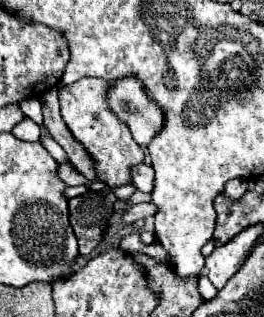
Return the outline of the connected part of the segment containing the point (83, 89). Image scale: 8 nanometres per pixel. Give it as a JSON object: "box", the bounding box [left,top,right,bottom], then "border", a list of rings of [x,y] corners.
{"box":[60,77,144,187],"border":[[[86,77],[86,79],[80,79],[78,83],[62,87],[60,111],[62,111],[62,117],[68,125],[68,129],[72,131],[72,135],[92,155],[92,159],[96,163],[96,171],[100,173],[98,175],[100,181],[114,187],[114,185],[132,183],[130,167],[140,165],[144,159],[144,153],[138,147],[138,143],[132,139],[128,127],[122,121],[118,121],[114,117],[114,113],[110,113],[106,101],[104,101],[106,89],[108,89],[108,81],[106,79],[94,79],[94,77]]]}

